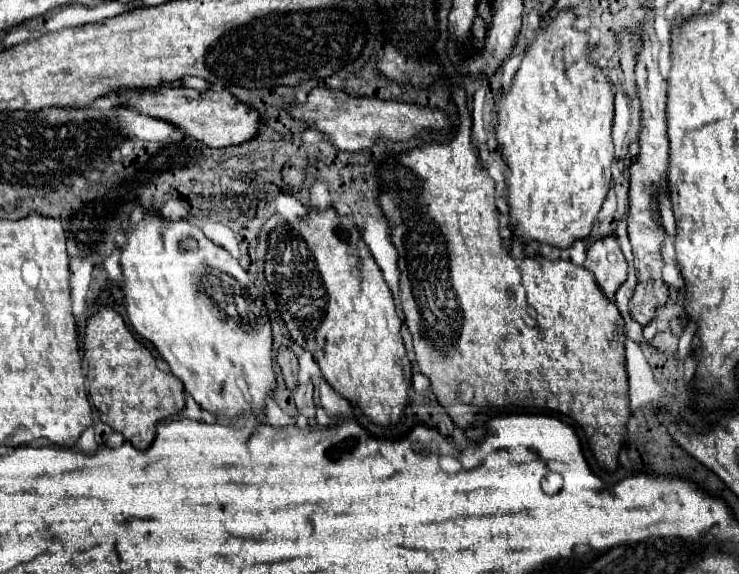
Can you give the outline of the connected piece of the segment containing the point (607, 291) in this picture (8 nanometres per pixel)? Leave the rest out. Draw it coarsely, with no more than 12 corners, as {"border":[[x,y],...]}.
{"border":[[618,237],[590,241],[584,267],[610,301],[628,269]]}

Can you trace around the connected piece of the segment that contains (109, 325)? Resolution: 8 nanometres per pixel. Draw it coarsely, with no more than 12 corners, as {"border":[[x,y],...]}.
{"border":[[110,305],[86,319],[88,395],[136,449],[184,407],[182,381]]}

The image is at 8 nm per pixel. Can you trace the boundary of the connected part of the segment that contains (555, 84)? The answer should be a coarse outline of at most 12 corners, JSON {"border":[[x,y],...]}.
{"border":[[552,7],[496,99],[522,241],[590,235],[614,91]]}

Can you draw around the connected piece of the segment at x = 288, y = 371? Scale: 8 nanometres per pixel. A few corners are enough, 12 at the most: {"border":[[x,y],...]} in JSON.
{"border":[[278,349],[278,361],[286,385],[298,383],[298,361],[292,349]]}

